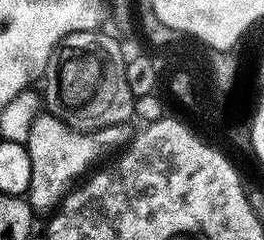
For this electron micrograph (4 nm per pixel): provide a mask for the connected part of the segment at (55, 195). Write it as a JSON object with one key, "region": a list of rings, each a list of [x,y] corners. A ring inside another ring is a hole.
{"region":[[[38,113],[30,123],[30,132],[24,140],[31,158],[31,182],[27,195],[29,205],[37,212],[56,210],[61,199],[73,189],[78,180],[84,179],[98,165],[96,162],[100,158],[108,159],[130,141],[129,128],[128,125],[122,124],[98,130],[76,130],[53,114]]]}

